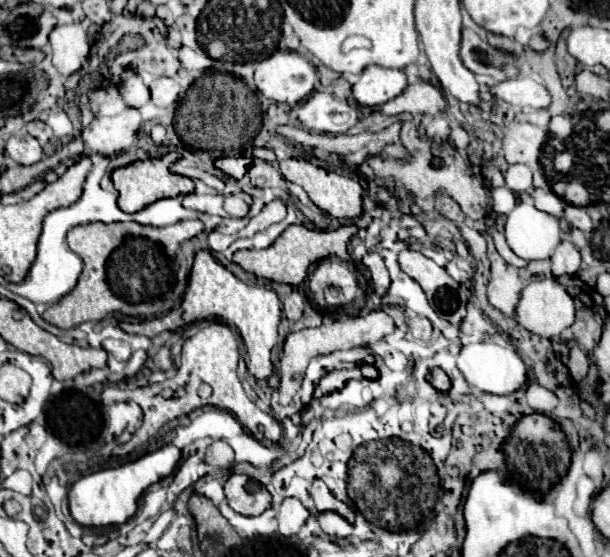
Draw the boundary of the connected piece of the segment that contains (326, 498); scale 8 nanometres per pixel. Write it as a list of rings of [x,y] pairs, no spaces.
[[[314,479],[312,489],[310,489],[310,497],[314,499],[318,511],[336,511],[346,521],[354,523],[354,511],[348,505],[344,505],[340,499],[336,499],[322,479]]]

